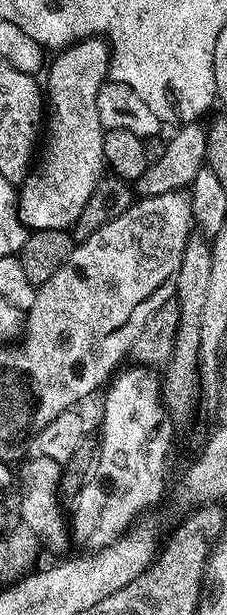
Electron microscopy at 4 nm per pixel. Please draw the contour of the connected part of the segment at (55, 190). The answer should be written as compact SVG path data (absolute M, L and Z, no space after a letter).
M100 36L92 38L84 38L78 42L73 43L71 46L66 46L56 55L57 58L48 63L47 74L49 70L49 79L43 82L43 90L47 95L47 134L49 130L49 139L44 139L43 149L40 151L39 157L36 159L35 165L30 169L29 173L25 175L23 181L20 183L17 190L17 211L21 217L21 222L30 231L35 230L69 230L76 227L79 220L79 212L83 212L83 207L87 205L87 199L91 197L91 192L95 192L95 184L99 184L99 180L106 173L107 167L105 164L105 157L103 156L103 140L105 139L105 127L102 126L99 120L99 92L101 87L105 85L107 79L110 77L109 60L111 51L108 42Z

